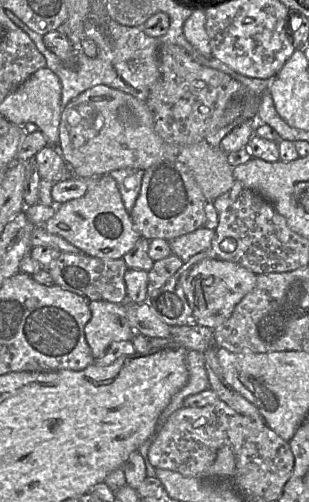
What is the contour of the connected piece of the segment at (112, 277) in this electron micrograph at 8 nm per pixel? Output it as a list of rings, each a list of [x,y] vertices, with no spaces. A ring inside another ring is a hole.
[[[62,252],[54,264],[48,269],[54,284],[74,292],[88,301],[109,301],[123,304],[127,299],[124,274],[128,269],[123,258],[101,259],[86,254]]]

